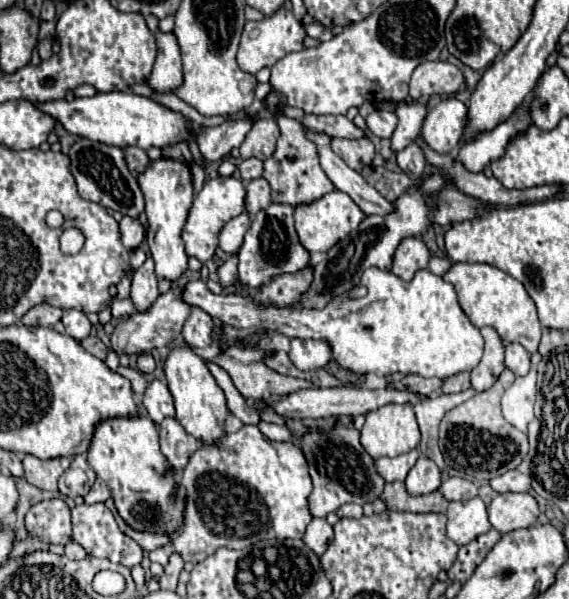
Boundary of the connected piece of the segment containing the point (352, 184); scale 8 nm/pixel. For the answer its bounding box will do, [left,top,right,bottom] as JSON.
[305,128,393,216]

